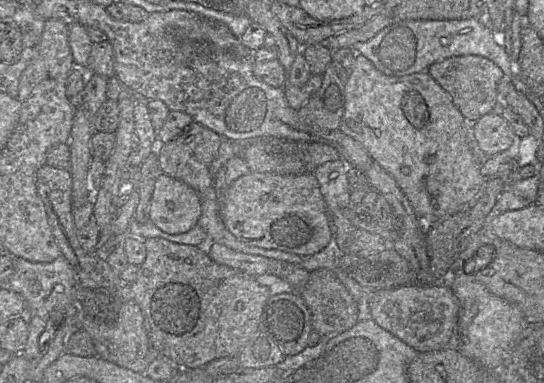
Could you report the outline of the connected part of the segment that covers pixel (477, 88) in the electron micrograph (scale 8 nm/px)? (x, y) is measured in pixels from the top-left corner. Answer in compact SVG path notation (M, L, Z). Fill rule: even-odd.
M480 55L453 56L430 65L427 72L451 96L454 105L470 122L502 105L498 103L498 85L505 74L491 59Z

